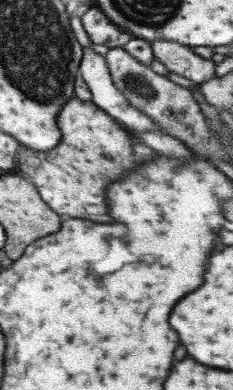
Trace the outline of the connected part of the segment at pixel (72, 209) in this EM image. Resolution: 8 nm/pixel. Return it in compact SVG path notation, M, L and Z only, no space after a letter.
M76 97L67 100L57 112L56 124L62 132L60 144L52 152L33 151L19 145L16 152L18 170L30 178L40 198L56 214L84 218L94 222L112 222L106 216L104 186L118 180L136 166L132 143L119 123L90 101Z

